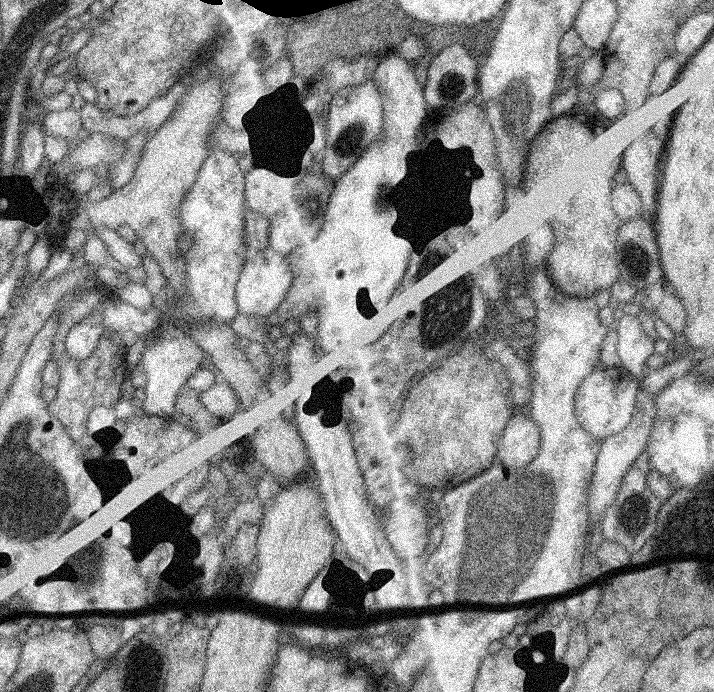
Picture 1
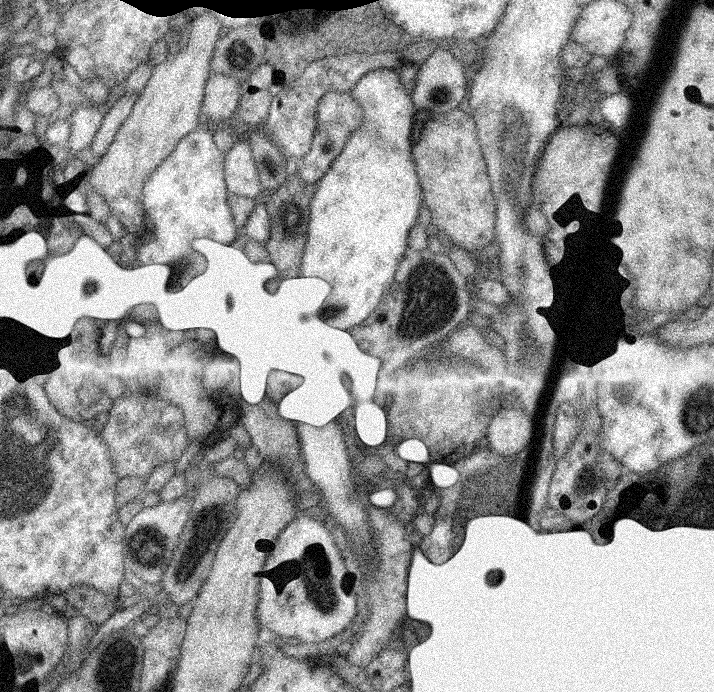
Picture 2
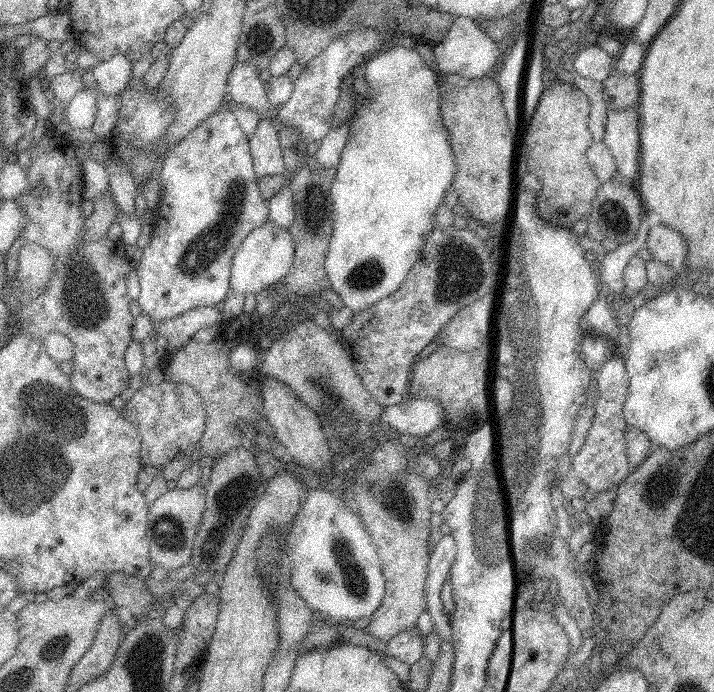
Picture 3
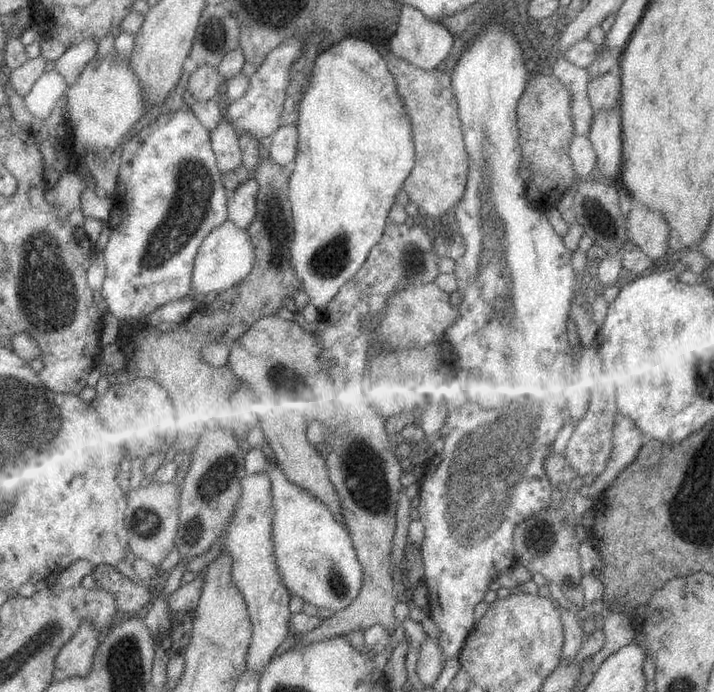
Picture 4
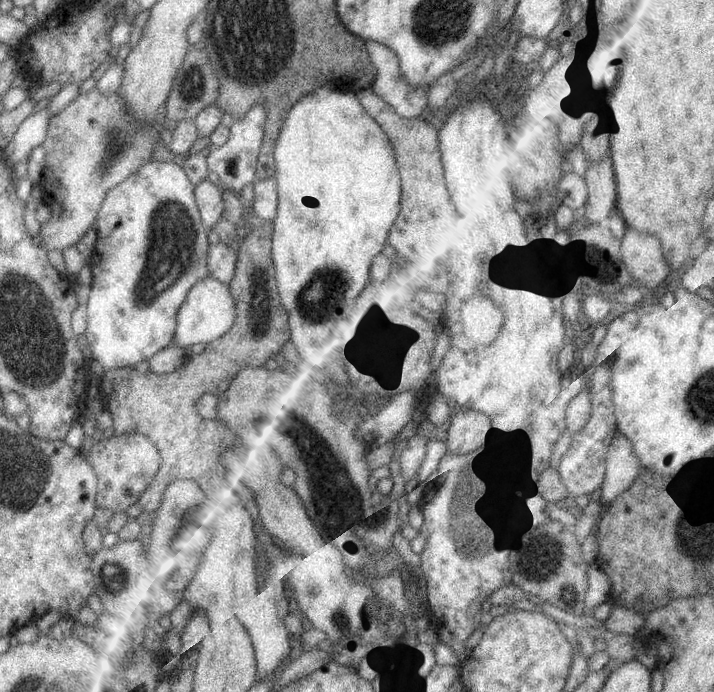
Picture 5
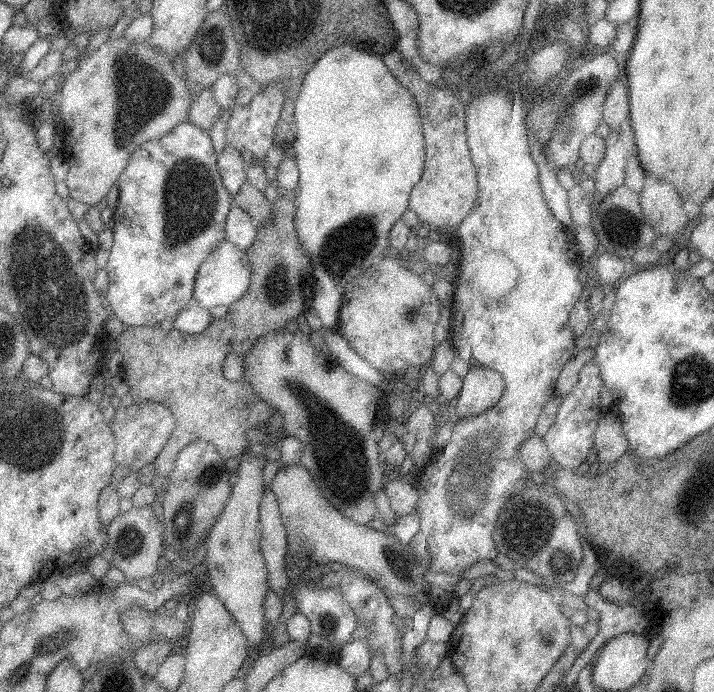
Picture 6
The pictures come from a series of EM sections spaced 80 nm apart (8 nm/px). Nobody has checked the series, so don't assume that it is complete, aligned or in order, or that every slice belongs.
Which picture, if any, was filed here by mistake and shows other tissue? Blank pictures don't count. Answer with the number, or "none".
none

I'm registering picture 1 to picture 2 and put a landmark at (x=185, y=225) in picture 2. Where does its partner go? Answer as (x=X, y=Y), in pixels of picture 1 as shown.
(x=207, y=247)

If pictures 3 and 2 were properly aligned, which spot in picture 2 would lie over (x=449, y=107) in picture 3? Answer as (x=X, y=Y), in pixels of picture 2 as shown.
(x=422, y=135)

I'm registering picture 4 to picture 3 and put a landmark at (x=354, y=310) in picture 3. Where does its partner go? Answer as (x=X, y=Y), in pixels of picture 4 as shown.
(x=315, y=301)

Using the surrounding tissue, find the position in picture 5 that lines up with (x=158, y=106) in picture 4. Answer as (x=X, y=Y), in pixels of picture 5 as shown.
(x=141, y=154)

